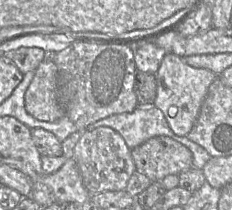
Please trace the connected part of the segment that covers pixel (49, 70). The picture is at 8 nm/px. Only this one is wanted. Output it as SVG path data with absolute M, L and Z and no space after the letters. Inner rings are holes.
M48 56L35 70L25 93L25 109L39 121L55 122L65 116L58 95L58 71Z

